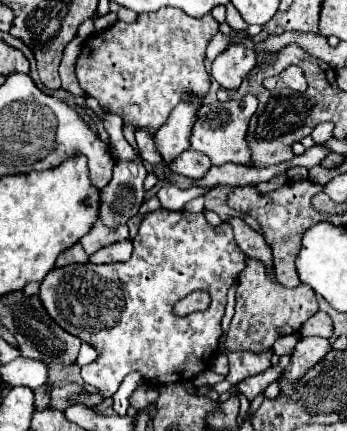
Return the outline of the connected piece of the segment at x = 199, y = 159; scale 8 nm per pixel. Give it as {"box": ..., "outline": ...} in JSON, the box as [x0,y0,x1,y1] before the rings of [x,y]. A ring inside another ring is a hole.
{"box":[170,148,210,178],"outline":[[[192,148],[184,150],[172,164],[170,164],[170,170],[178,172],[178,174],[184,174],[188,178],[202,178],[208,168],[210,168],[210,158],[204,156],[202,152],[196,152]]]}

